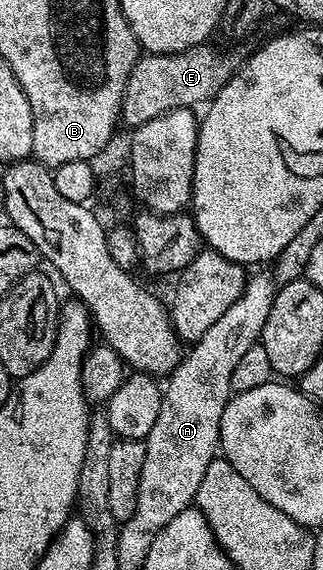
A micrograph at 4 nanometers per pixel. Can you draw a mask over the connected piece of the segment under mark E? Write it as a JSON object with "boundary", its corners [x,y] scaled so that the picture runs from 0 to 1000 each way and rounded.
{"boundary":[[[625,77],[539,95],[440,93],[437,100],[424,104],[418,119],[406,119],[406,133],[393,140],[393,154],[381,161],[375,214],[399,219],[399,225],[421,225],[536,191],[610,189],[619,179],[644,182],[684,160],[690,147],[703,147],[703,140],[718,137],[724,121],[728,109],[718,109],[703,96],[681,95],[659,77]]]}

